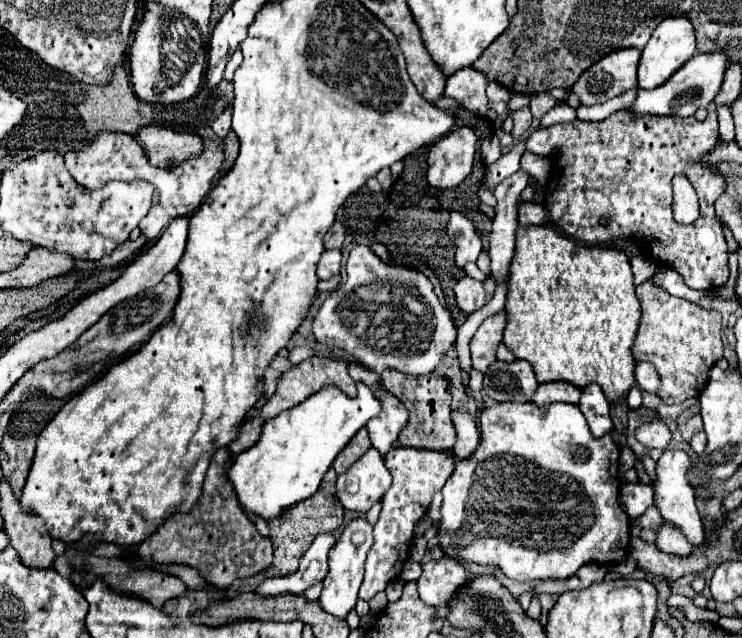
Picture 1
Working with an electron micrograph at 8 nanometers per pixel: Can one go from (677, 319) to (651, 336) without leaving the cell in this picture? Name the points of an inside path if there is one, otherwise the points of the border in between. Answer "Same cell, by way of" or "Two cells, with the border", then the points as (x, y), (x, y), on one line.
Same cell, by way of (663, 328)

